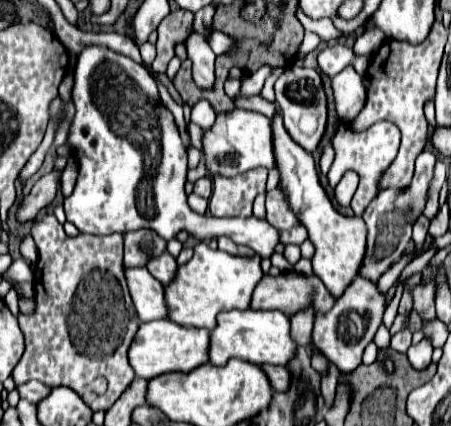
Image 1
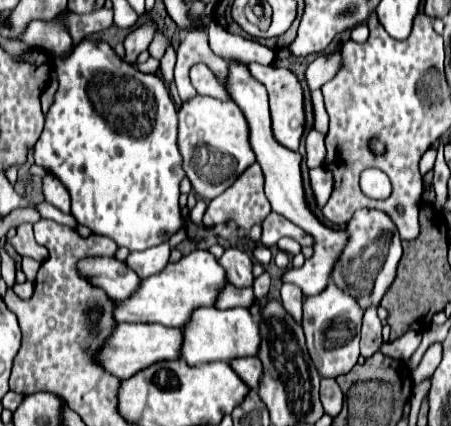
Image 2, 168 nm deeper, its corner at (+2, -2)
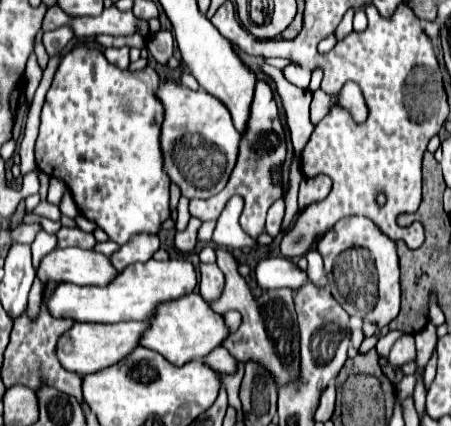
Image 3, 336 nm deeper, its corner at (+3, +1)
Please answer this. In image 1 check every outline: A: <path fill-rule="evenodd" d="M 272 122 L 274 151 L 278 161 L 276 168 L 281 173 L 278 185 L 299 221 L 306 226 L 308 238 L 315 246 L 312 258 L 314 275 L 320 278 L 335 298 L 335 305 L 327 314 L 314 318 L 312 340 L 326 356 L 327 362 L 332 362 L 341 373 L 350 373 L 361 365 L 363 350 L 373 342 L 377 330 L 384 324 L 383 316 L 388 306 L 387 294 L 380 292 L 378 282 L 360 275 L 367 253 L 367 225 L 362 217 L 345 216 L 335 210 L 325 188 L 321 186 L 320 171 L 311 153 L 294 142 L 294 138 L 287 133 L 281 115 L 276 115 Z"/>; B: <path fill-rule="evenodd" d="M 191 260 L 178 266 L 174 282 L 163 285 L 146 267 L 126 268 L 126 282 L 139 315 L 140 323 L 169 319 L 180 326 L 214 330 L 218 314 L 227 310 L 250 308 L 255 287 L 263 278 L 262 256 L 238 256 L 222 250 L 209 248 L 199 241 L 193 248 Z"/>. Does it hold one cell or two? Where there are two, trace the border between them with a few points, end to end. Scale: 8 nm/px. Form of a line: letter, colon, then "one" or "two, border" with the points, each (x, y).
A: two, border (360, 275), (346, 288), (335, 299)
B: two, border (164, 285), (164, 294), (169, 311), (168, 318)

